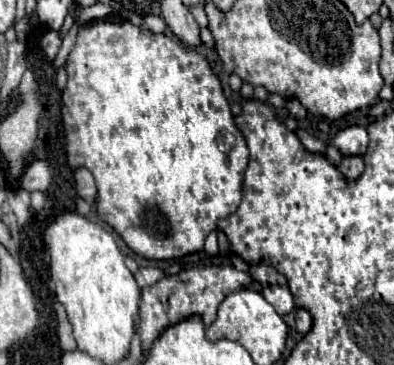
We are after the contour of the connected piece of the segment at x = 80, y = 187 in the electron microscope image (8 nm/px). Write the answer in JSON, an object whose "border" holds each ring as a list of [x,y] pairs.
{"border":[[[78,167],[74,169],[74,179],[76,179],[76,191],[78,195],[88,201],[90,205],[94,205],[96,201],[96,185],[94,185],[94,177],[86,167]]]}

